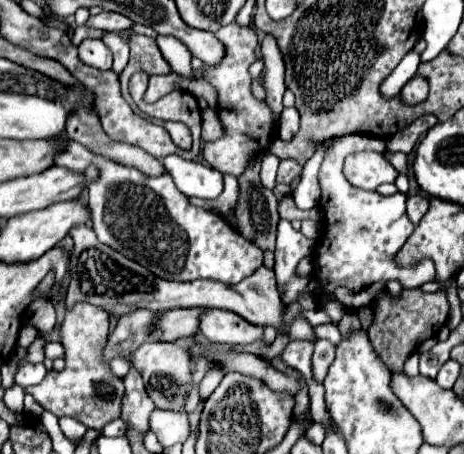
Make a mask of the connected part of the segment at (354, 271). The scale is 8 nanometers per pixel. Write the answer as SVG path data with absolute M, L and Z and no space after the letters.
M351 134L335 138L329 146L319 170L319 184L323 192L319 202L323 212L323 238L317 240L313 252L313 278L317 282L315 294L319 294L317 302L333 298L347 310L355 312L361 308L373 308L389 280L397 280L403 288L419 288L427 282L435 282L435 266L431 260L423 260L415 268L399 268L393 260L393 256L403 248L403 242L407 242L409 234L415 230L415 224L407 218L407 195L397 192L383 196L379 192L367 192L355 188L343 176L343 160L349 154L363 150L383 152L385 140L367 134Z

